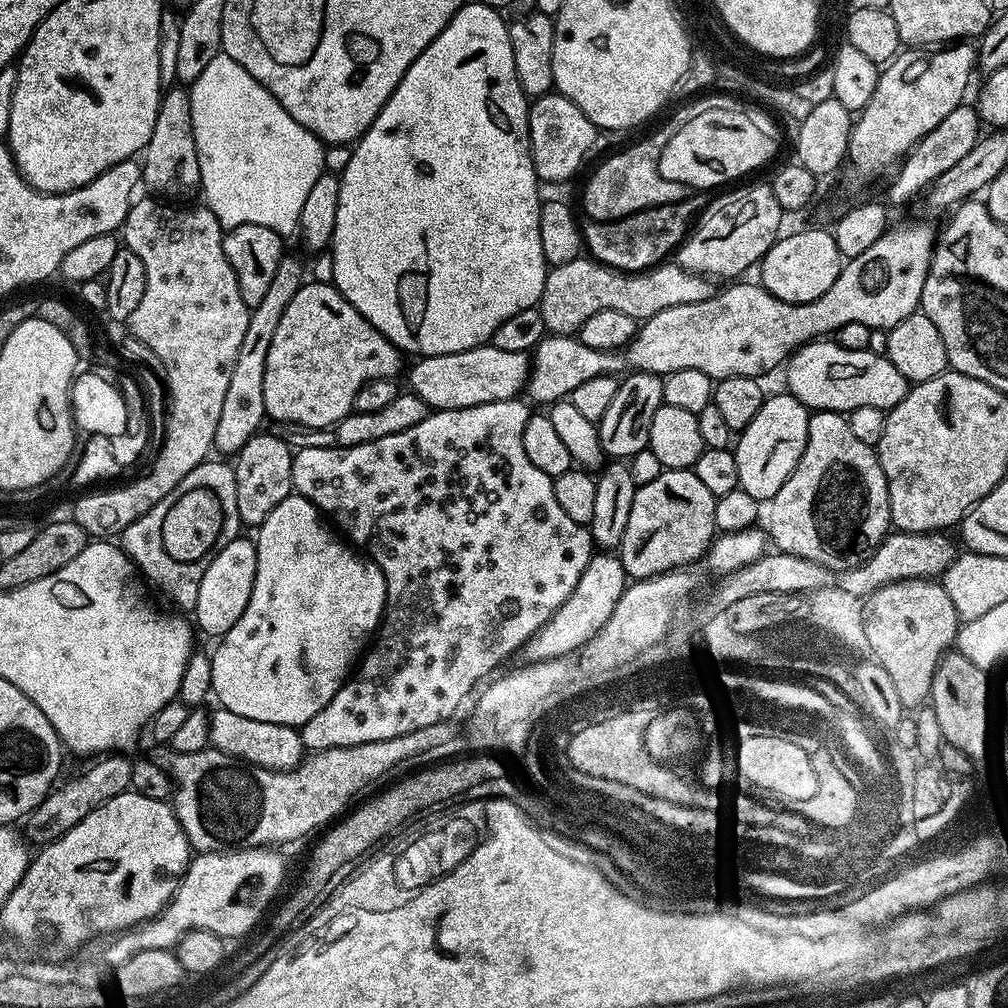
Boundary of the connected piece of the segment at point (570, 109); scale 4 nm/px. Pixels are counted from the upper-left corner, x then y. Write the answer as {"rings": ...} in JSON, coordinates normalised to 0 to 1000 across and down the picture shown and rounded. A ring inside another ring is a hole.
{"rings":[[[549,89],[540,95],[531,96],[524,108],[524,132],[528,142],[528,160],[533,176],[537,180],[545,179],[548,183],[556,183],[563,179],[579,163],[587,142],[591,139],[593,128],[590,123],[565,101],[565,97],[557,95]]]}

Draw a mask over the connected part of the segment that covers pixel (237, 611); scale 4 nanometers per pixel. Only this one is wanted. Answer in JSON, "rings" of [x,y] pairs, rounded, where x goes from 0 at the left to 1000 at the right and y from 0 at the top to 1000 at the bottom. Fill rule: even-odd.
{"rings":[[[236,534],[228,538],[216,549],[216,554],[204,562],[204,569],[200,569],[200,577],[196,581],[196,597],[192,604],[192,619],[206,631],[217,633],[223,631],[240,613],[240,605],[244,605],[244,597],[248,597],[248,589],[252,585],[252,573],[256,554],[254,553],[254,541],[249,535]],[[198,622],[198,623],[197,623]]]}

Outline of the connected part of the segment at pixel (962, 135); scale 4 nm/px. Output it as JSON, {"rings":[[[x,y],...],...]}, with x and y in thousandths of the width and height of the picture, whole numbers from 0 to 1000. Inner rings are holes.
{"rings":[[[953,105],[942,109],[942,113],[938,113],[938,117],[935,117],[935,121],[931,121],[931,125],[927,125],[927,129],[923,129],[923,133],[916,135],[905,146],[904,151],[896,156],[895,162],[888,168],[889,176],[881,187],[880,201],[885,203],[897,202],[905,197],[908,199],[925,180],[938,173],[942,165],[947,165],[953,157],[958,157],[958,153],[962,153],[969,139],[973,138],[972,127],[974,128],[974,120],[967,106]]]}

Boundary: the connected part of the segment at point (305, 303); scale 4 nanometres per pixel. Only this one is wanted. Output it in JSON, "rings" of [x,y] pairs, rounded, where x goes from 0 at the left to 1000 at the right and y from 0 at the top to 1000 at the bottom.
{"rings":[[[316,280],[303,281],[302,285],[296,288],[296,292],[292,292],[288,304],[284,304],[284,309],[280,311],[280,316],[276,318],[276,327],[272,327],[272,336],[268,338],[268,351],[264,351],[264,379],[260,379],[263,414],[267,418],[275,417],[278,421],[296,425],[330,425],[336,417],[343,415],[351,408],[351,395],[355,395],[355,387],[359,387],[359,383],[363,379],[388,377],[394,372],[392,369],[397,365],[397,356],[399,356],[397,346],[392,345],[375,326],[367,323],[367,319],[363,319],[363,315],[359,315],[359,312],[355,312],[355,308],[351,308],[351,304],[347,304],[347,300],[332,284]]]}

